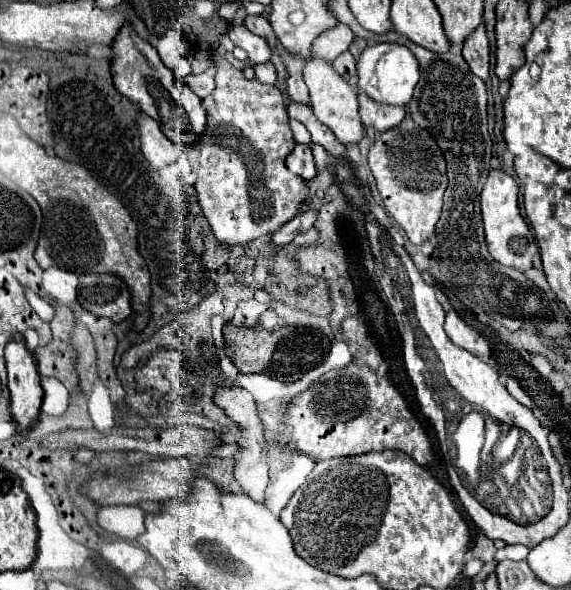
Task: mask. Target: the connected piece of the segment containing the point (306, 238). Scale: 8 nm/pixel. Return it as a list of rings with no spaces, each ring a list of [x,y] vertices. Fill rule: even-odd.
[[[310,228],[310,230],[302,232],[302,234],[298,234],[294,238],[294,244],[296,246],[310,246],[310,244],[316,244],[316,238],[318,238],[318,230],[316,228]]]

